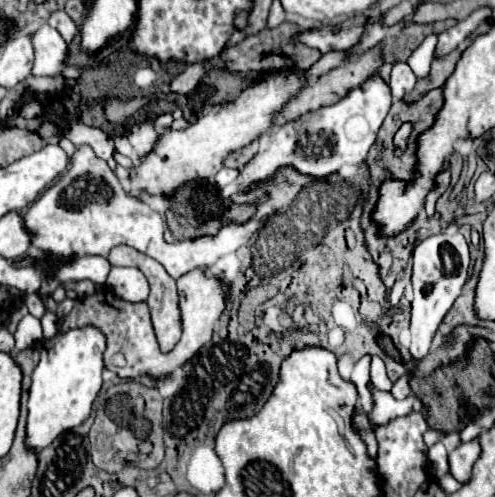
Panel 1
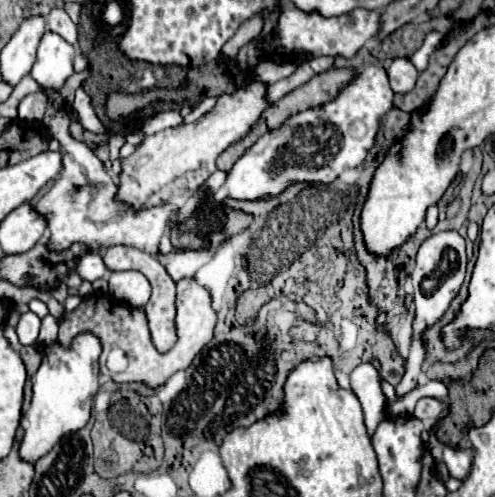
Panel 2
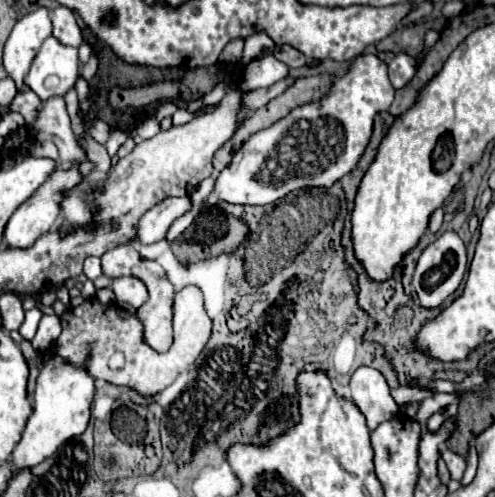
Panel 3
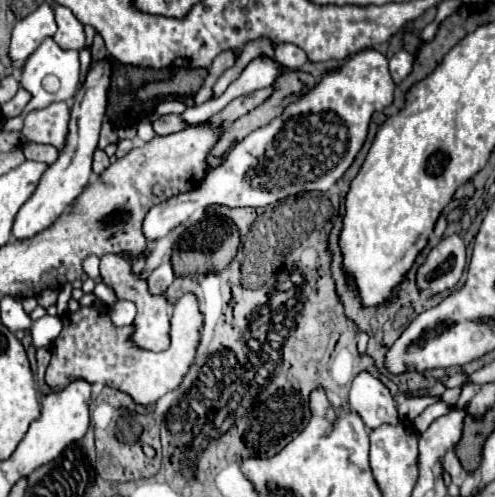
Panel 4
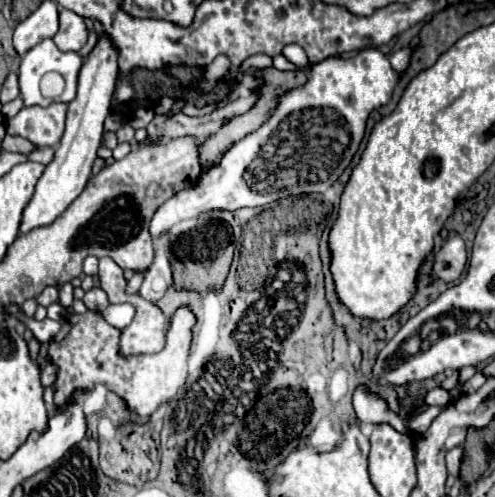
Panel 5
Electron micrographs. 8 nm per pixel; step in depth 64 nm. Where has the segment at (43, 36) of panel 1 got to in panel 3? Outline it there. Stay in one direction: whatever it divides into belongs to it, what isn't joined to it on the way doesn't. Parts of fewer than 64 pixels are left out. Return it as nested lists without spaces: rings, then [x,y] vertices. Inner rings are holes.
[[[48,36],[40,46],[36,58],[32,60],[24,84],[38,94],[40,102],[46,102],[52,96],[64,96],[70,88],[74,88],[78,80],[78,70],[78,50],[60,44],[54,36]],[[50,74],[56,74],[60,78],[60,86],[54,90],[44,90],[44,78]]]

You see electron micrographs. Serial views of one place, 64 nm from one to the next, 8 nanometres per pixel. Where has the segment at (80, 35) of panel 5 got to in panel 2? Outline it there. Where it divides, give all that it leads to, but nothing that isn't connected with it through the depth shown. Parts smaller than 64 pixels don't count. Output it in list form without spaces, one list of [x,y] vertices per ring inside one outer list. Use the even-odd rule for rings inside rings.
[[[54,8],[50,14],[48,14],[48,28],[52,32],[56,32],[58,36],[62,36],[68,44],[72,46],[78,46],[78,28],[76,24],[70,20],[70,16],[66,14],[64,8]]]

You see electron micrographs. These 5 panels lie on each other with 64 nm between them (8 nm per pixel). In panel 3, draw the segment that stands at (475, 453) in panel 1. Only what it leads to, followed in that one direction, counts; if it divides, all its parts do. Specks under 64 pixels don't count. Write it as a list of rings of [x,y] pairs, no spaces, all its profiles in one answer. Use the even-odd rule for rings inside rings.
[[[446,448],[442,450],[442,458],[444,458],[444,462],[446,462],[448,470],[450,470],[450,476],[452,476],[454,480],[462,480],[462,474],[464,474],[464,470],[466,470],[464,458],[458,456],[458,454],[454,454],[454,452],[450,452],[450,450],[446,450]]]

